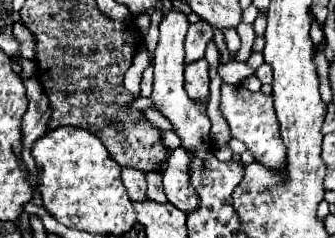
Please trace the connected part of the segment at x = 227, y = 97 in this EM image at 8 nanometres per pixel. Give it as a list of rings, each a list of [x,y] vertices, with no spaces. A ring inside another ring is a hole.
[[[221,84],[221,114],[229,122],[231,136],[245,142],[259,164],[267,164],[269,168],[285,166],[285,146],[279,136],[279,124],[273,108],[273,98],[261,92],[251,92],[243,84]]]

